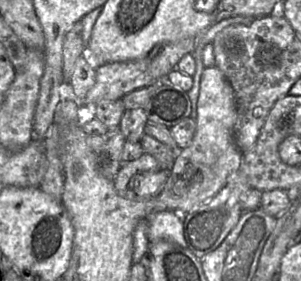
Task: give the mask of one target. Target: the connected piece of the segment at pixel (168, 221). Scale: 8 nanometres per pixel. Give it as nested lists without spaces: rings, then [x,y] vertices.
[[[164,210],[150,215],[148,220],[147,238],[149,242],[170,241],[186,248],[184,225],[172,210]]]

